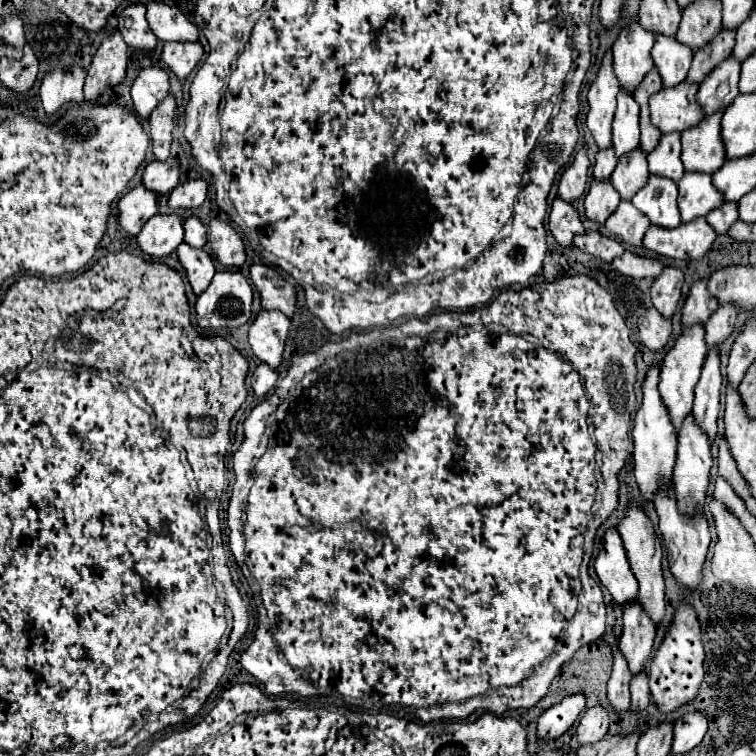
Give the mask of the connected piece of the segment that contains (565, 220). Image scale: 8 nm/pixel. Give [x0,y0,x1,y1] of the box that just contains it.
[549,200,585,248]

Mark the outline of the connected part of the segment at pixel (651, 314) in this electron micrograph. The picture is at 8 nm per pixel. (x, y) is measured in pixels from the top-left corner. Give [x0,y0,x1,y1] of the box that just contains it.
[639,308,671,352]

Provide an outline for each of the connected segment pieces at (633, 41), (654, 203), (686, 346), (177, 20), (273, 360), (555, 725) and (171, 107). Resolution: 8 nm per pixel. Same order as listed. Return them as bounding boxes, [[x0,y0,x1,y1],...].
[[613,24,655,94],[631,176,681,230],[659,326,709,430],[147,2,199,42],[249,310,289,368],[537,694,585,740],[149,96,175,160]]

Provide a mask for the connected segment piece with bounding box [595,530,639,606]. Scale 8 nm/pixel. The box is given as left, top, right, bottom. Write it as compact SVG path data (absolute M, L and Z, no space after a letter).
M609 530L603 540L603 548L595 560L595 572L601 584L613 596L613 602L627 606L637 600L637 580L629 568L625 548L617 530Z

